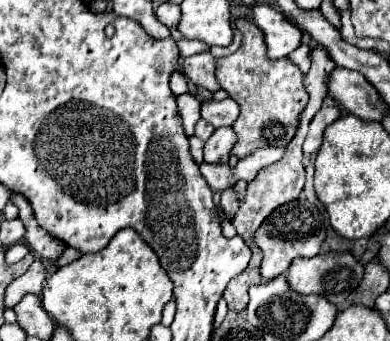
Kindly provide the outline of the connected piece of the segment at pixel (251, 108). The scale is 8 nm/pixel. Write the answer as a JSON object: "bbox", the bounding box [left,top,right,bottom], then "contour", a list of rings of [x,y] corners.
{"bbox":[215,17,309,159],"contour":[[[239,17],[235,21],[235,27],[243,35],[241,47],[233,55],[217,59],[215,73],[221,87],[239,105],[239,117],[231,125],[237,135],[237,143],[231,153],[243,159],[259,147],[285,147],[297,131],[299,113],[307,105],[309,93],[303,87],[303,73],[299,71],[299,67],[295,67],[287,59],[271,61],[267,57],[265,37],[257,29],[257,25],[251,23],[251,19]]]}

